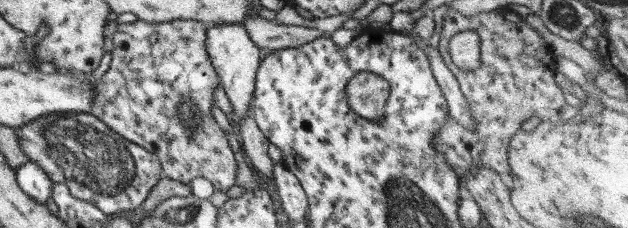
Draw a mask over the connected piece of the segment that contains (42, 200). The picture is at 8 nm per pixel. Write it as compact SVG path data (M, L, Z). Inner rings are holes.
M28 161L21 165L16 171L16 180L21 190L39 204L46 205L47 200L51 198L53 182L36 163Z

